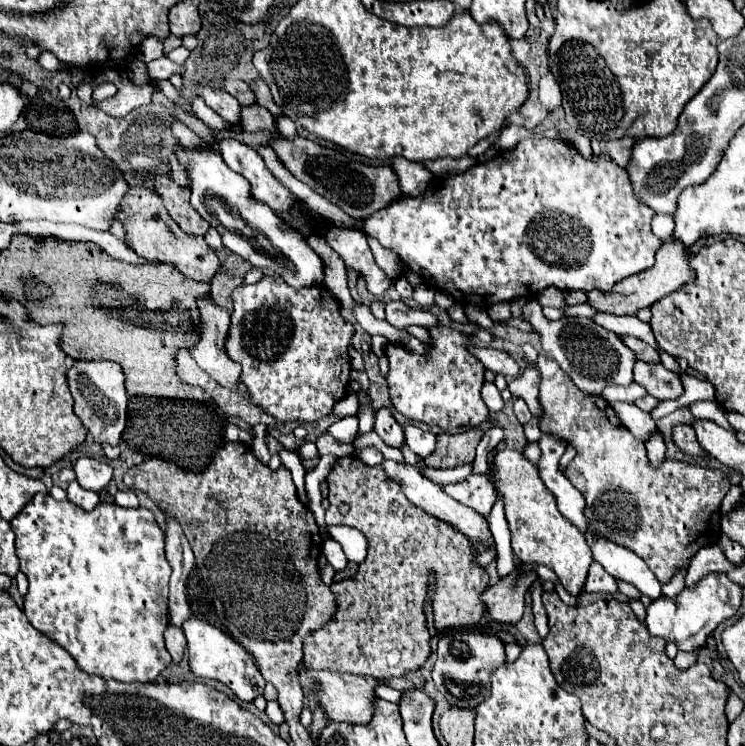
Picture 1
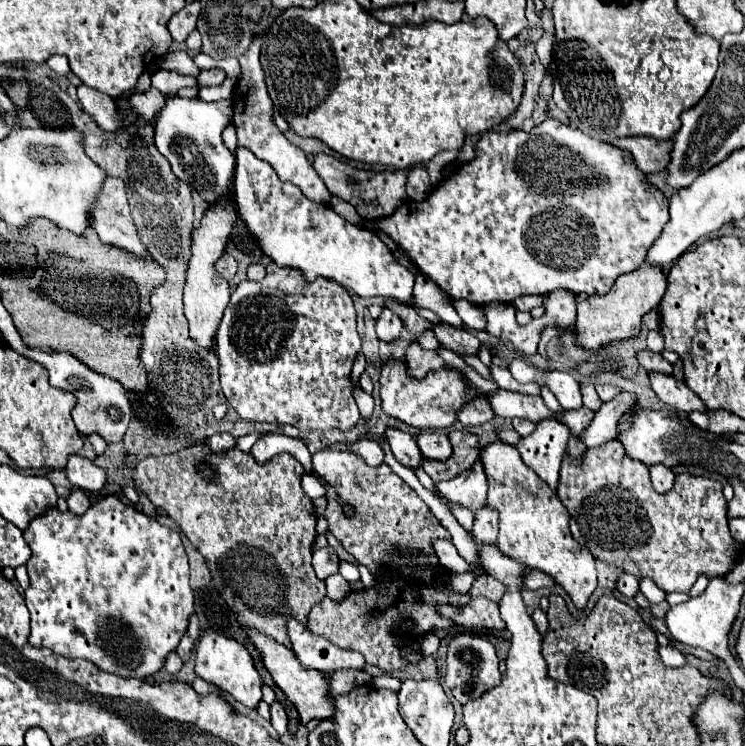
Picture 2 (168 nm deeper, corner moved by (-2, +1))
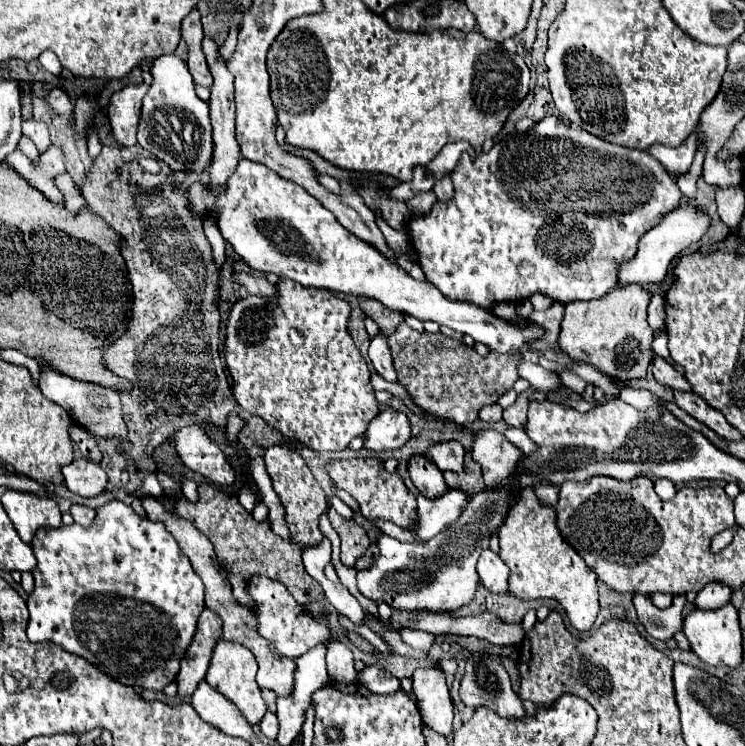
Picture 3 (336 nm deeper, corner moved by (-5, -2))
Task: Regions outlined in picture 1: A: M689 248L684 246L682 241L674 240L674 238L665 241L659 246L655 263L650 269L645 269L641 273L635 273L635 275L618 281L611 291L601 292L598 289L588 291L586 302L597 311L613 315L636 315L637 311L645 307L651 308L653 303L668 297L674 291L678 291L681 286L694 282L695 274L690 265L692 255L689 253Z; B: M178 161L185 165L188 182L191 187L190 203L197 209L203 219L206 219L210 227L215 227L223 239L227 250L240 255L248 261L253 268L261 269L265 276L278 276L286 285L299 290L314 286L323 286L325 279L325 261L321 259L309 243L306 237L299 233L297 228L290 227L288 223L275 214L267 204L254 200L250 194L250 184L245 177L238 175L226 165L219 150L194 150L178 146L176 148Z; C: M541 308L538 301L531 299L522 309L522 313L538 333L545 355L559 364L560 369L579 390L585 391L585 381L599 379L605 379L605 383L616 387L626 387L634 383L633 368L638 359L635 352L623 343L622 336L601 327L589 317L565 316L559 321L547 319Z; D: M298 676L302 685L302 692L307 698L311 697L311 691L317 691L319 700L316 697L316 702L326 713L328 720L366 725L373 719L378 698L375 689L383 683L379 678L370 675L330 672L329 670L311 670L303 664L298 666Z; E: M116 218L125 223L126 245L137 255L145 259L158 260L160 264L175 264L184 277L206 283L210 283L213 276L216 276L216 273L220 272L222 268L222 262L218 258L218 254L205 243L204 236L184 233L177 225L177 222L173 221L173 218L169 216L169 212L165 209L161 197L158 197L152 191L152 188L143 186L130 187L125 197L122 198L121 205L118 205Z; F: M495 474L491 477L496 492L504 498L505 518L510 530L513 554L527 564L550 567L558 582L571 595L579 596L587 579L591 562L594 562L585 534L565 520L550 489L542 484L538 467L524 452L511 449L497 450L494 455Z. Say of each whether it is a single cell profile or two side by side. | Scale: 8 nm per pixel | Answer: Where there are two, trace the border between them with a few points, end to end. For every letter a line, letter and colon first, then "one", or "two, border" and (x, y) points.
A: one
B: one
C: one
D: one
E: one
F: one

